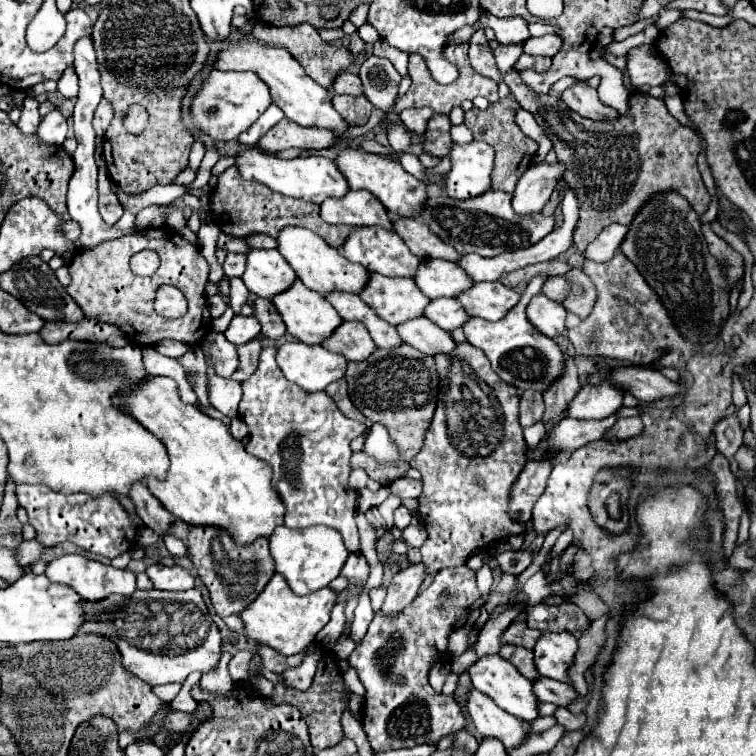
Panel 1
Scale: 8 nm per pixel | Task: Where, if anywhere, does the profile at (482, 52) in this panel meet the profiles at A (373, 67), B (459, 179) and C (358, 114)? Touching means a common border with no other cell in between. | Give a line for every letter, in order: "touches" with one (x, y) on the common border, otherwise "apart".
A: apart
B: apart
C: apart

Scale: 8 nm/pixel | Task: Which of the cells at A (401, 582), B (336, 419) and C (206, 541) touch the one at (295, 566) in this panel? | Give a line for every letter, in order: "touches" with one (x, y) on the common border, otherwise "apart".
A: apart
B: touches (322, 525)
C: touches (271, 555)

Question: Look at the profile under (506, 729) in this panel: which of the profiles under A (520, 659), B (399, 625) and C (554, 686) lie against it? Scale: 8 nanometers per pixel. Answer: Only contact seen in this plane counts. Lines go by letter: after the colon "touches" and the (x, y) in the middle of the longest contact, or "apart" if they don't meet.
A: apart
B: touches (464, 714)
C: apart

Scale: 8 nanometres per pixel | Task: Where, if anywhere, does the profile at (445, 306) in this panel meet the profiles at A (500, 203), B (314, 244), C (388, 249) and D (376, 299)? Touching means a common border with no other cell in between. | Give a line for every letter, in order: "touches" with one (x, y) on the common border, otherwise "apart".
A: apart
B: apart
C: apart
D: touches (424, 307)

